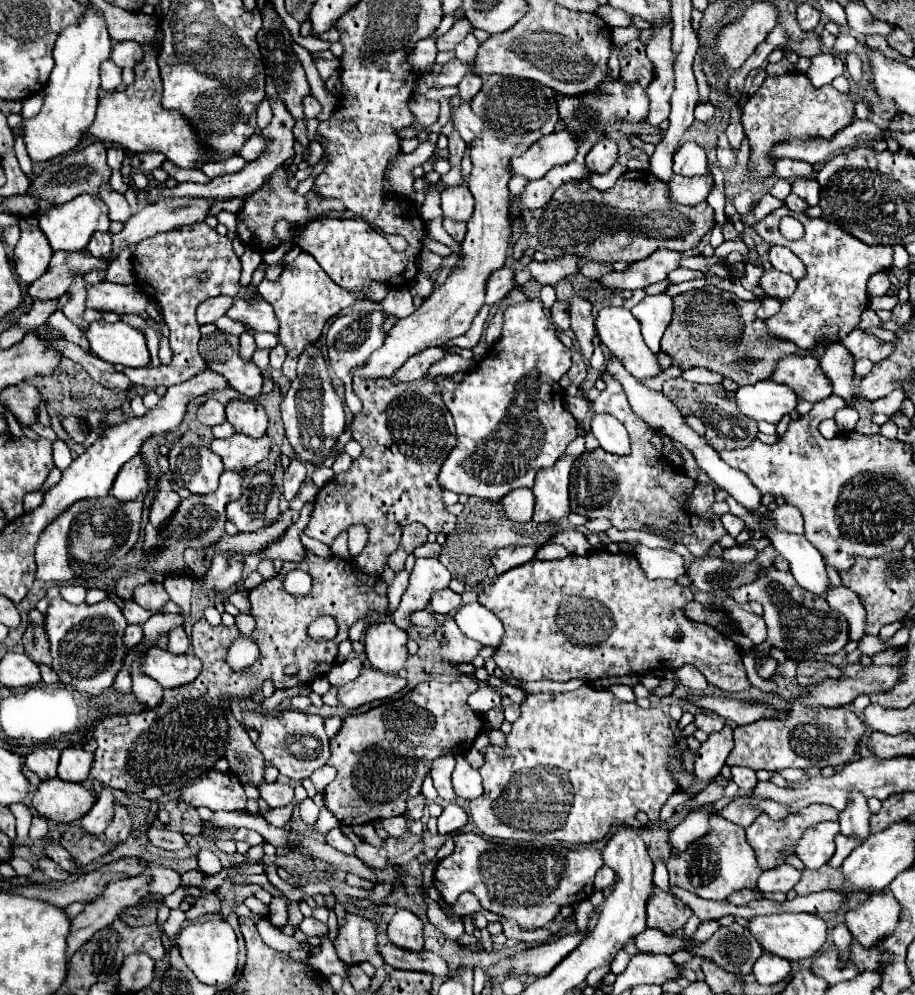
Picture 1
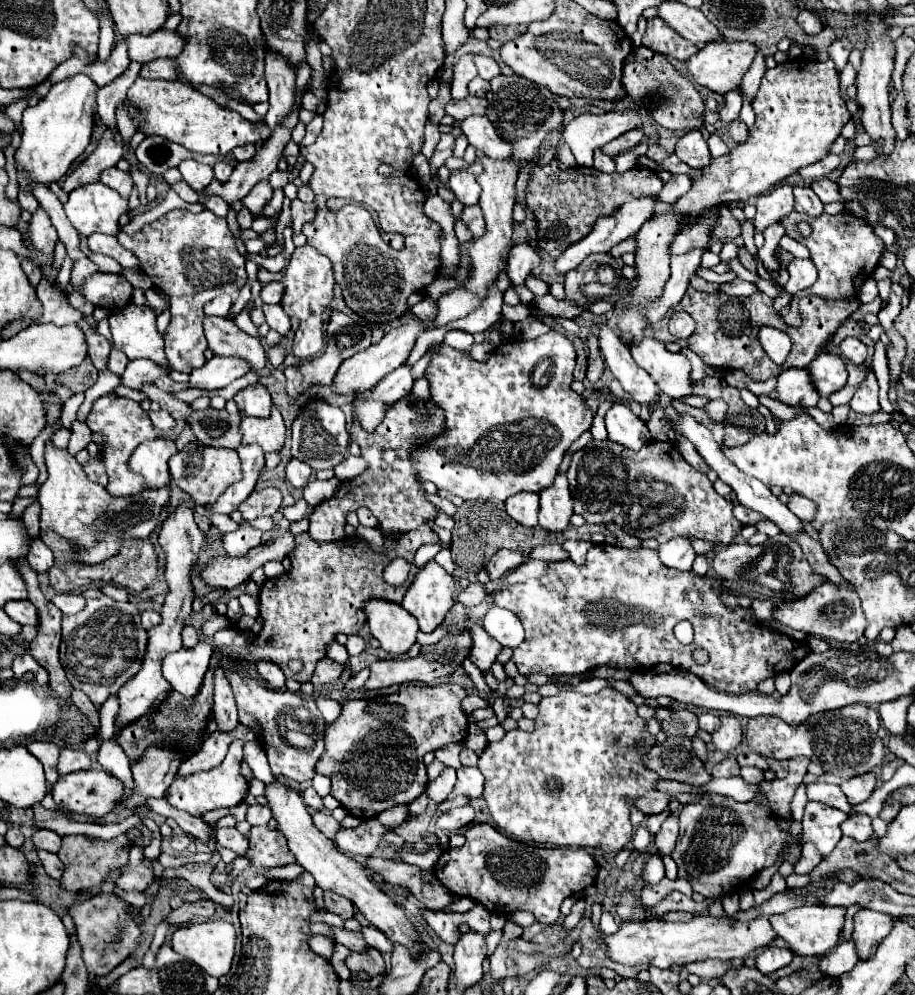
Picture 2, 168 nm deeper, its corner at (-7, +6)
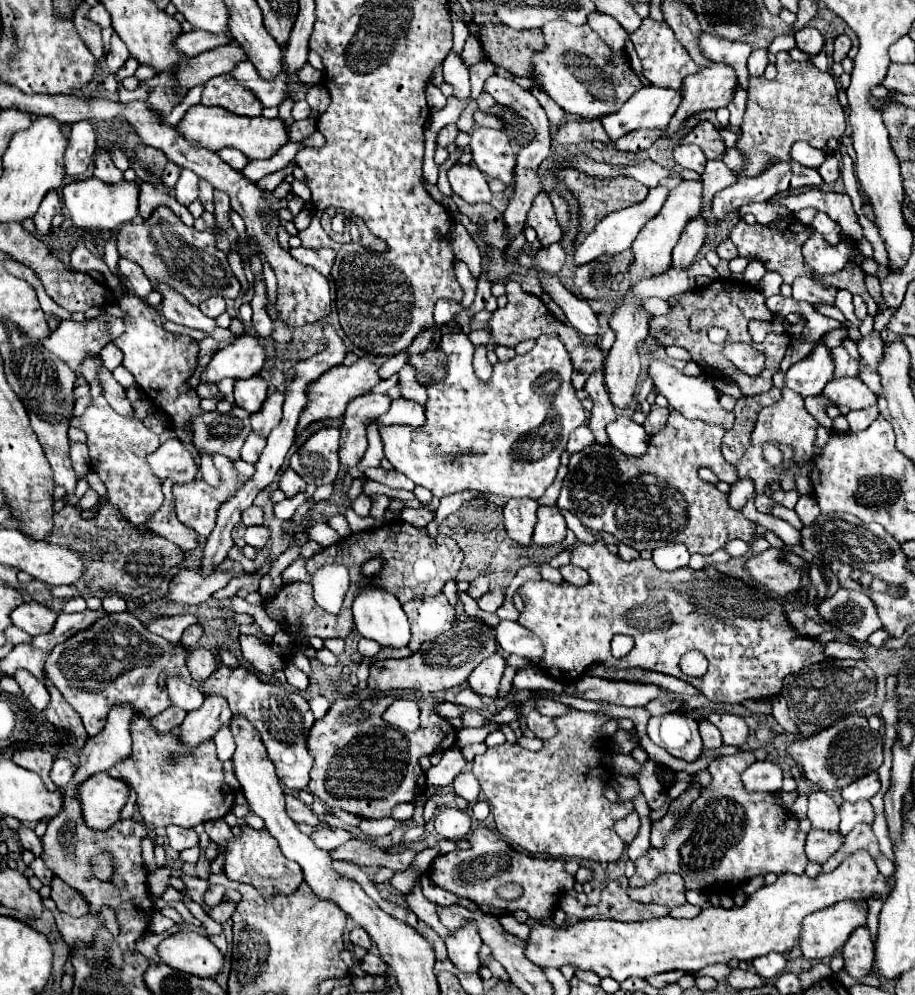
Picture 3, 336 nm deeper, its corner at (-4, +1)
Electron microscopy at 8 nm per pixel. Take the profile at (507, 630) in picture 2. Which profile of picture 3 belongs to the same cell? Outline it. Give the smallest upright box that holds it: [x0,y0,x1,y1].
[495,621,543,667]

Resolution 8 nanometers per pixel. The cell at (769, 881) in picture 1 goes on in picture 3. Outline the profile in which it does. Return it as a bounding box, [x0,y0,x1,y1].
[805,829,845,863]

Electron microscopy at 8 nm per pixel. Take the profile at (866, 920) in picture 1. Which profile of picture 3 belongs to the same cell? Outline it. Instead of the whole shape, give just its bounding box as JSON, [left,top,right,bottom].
[841,927,873,979]

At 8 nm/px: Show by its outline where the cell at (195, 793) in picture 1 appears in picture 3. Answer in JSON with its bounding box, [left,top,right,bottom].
[115,715,233,827]

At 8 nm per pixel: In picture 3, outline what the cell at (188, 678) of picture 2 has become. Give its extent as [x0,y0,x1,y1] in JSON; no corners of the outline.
[167,675,205,713]

